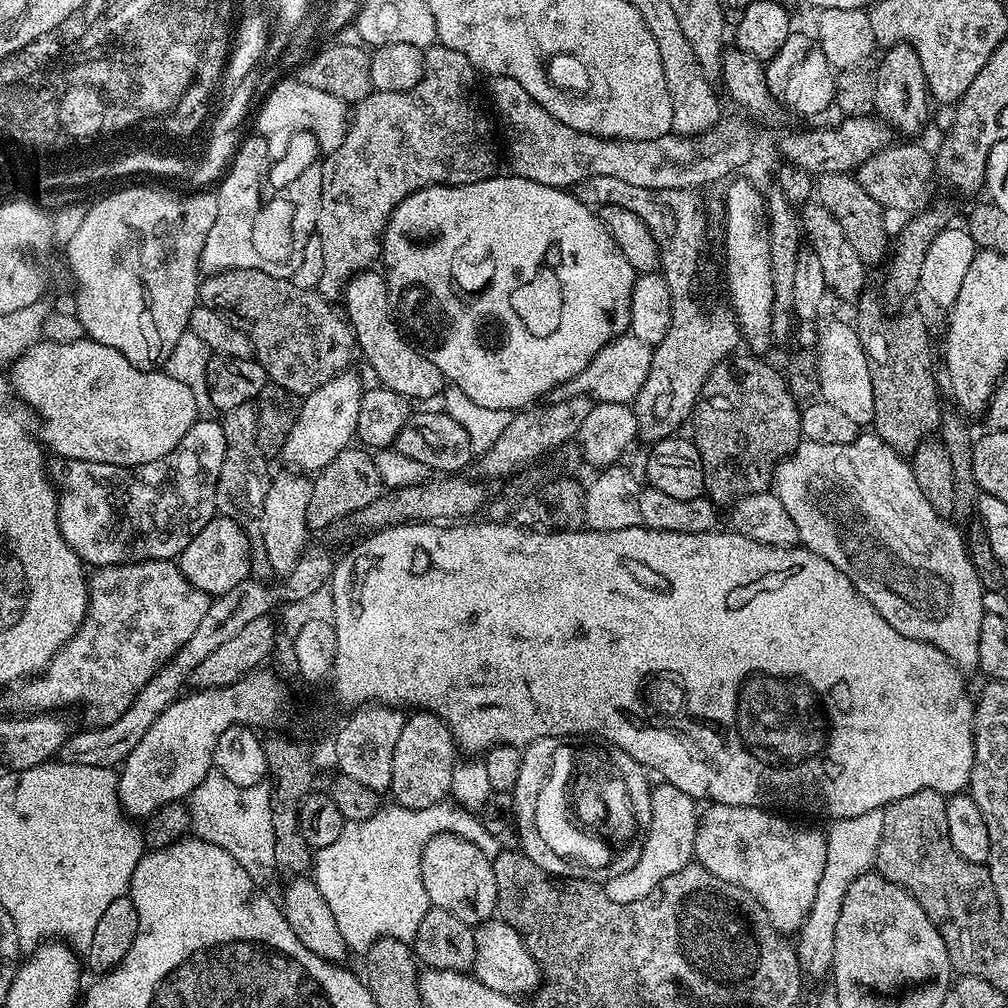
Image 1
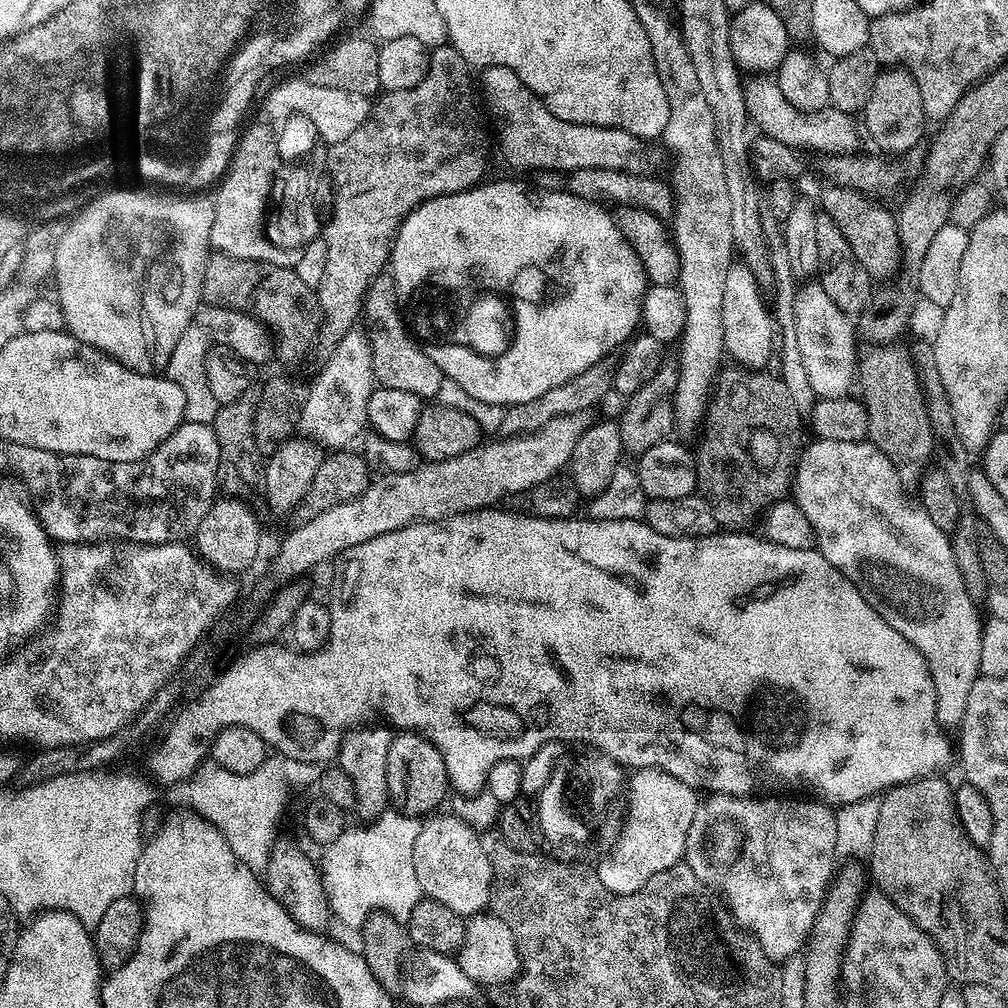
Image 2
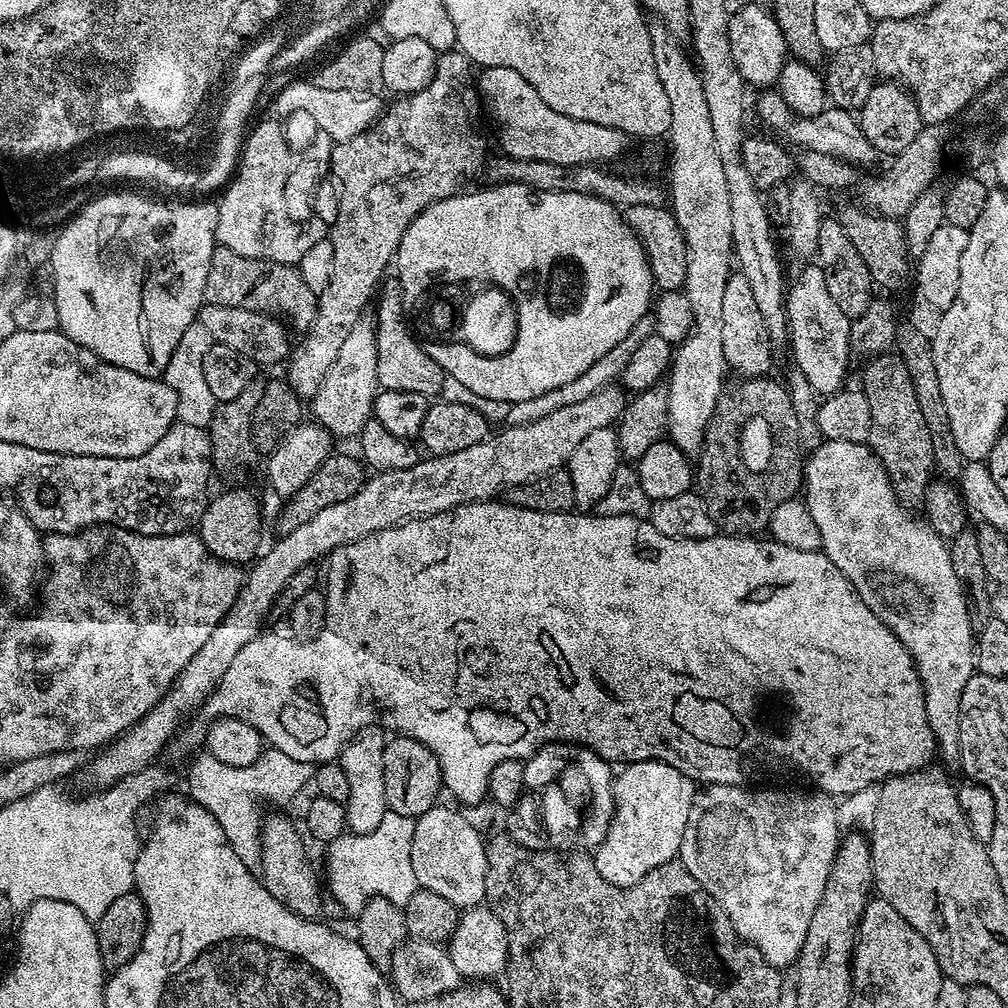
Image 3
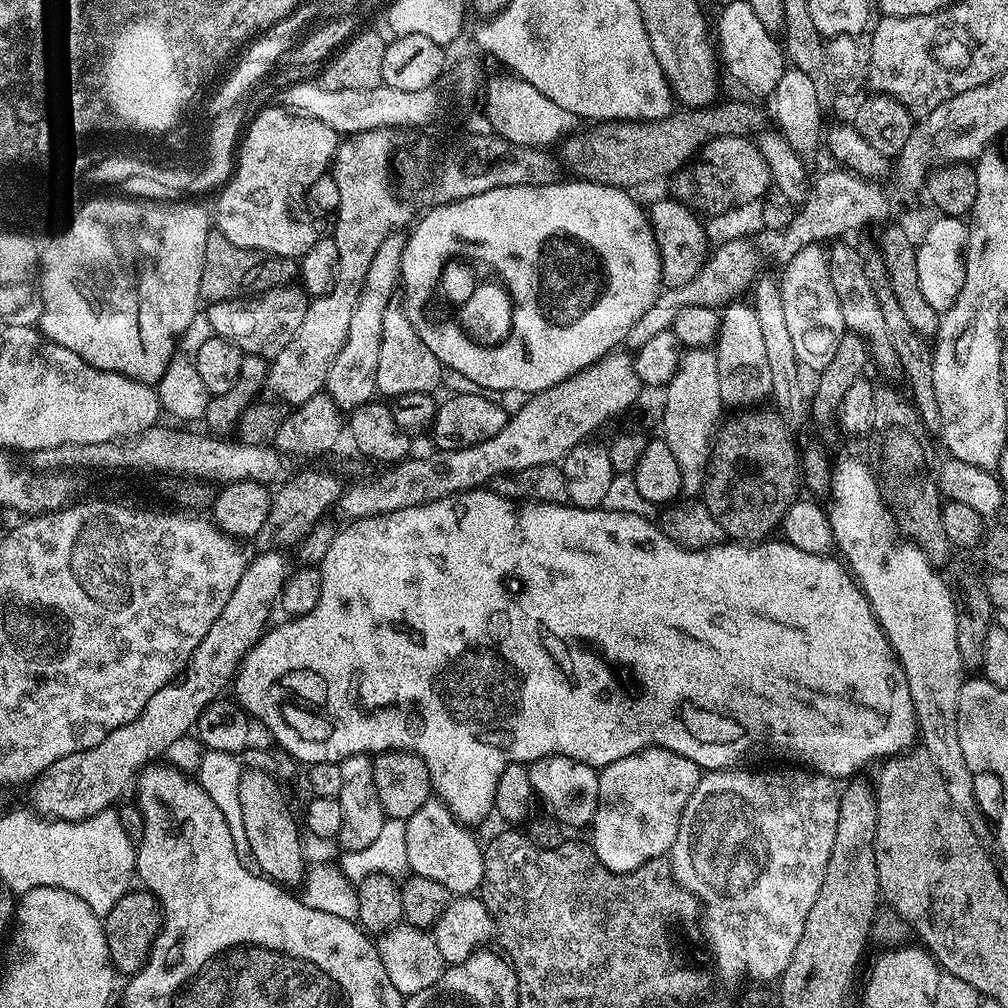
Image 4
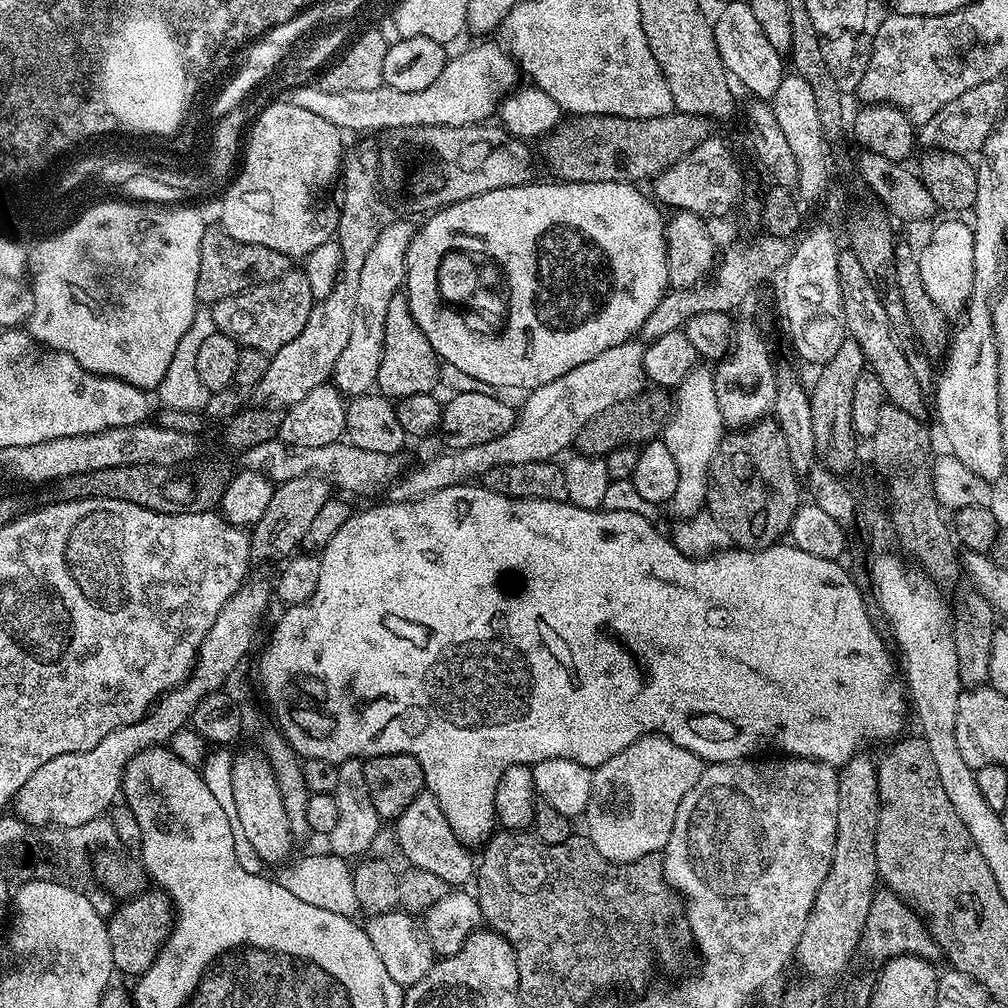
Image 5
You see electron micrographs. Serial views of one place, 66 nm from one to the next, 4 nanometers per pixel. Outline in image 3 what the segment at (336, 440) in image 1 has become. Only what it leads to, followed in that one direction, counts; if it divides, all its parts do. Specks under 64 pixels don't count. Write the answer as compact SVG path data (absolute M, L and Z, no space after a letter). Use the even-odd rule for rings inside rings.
M362 318L354 330L346 334L346 342L342 342L342 350L338 350L338 358L334 358L334 366L326 370L326 378L322 378L318 390L310 398L315 423L336 438L359 437L364 423L372 416L372 403L379 388L376 330L371 319Z

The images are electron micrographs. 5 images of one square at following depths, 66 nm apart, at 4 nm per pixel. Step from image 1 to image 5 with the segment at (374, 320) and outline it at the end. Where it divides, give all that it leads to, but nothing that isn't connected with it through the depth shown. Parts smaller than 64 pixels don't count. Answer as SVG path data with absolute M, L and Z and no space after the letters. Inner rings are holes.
M403 291L396 292L394 298L390 298L390 310L386 310L386 338L375 387L389 398L432 392L440 384L441 363L434 346L430 346L426 334L422 334L408 305L407 295Z

